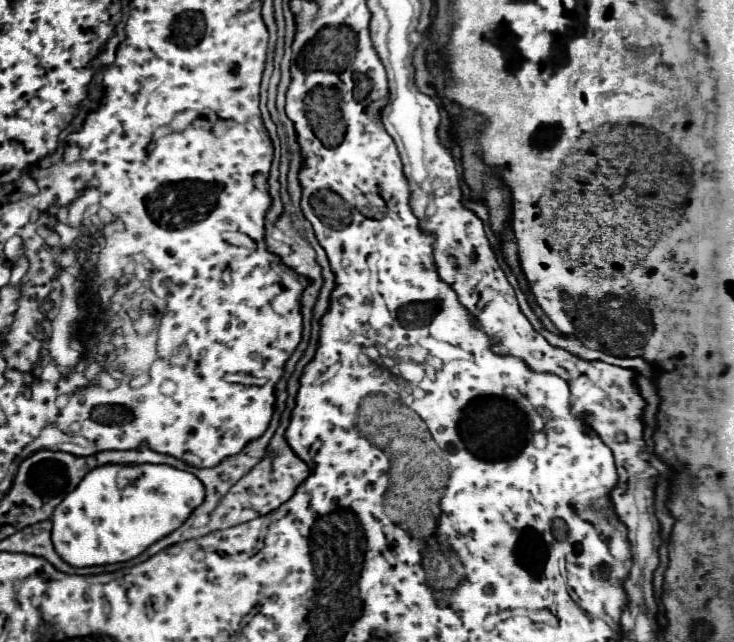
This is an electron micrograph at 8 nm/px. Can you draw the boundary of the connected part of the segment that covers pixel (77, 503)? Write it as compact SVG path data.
M105 464L91 470L79 486L53 510L51 540L55 552L71 566L99 566L127 562L153 542L177 530L203 502L205 488L191 474L163 464L143 464L143 476L125 488L117 486L121 466Z

